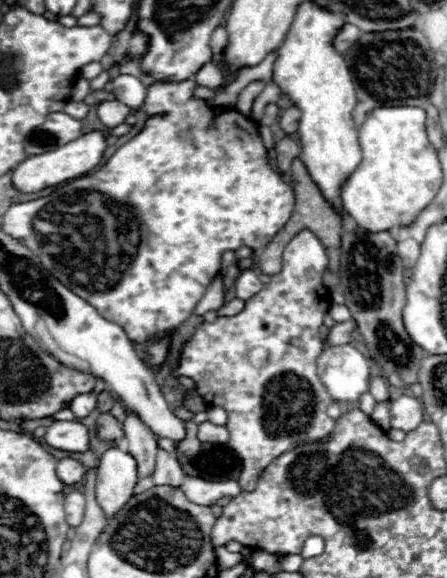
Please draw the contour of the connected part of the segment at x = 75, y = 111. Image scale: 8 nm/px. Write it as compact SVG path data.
M68 100L68 104L64 106L64 112L70 114L72 118L78 118L78 120L82 120L88 114L88 110L90 108L84 102L72 102L72 100Z

